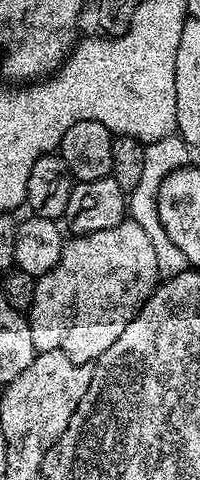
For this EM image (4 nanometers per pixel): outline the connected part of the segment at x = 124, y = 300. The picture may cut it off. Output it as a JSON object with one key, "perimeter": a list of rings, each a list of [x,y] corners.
{"perimeter":[[[134,220],[116,223],[116,227],[108,227],[108,231],[71,236],[62,246],[60,263],[34,282],[28,320],[35,350],[38,353],[60,351],[68,355],[68,359],[83,363],[97,361],[104,351],[108,351],[108,347],[112,347],[112,343],[116,343],[116,339],[120,339],[120,335],[124,335],[124,327],[132,323],[134,316],[142,310],[142,304],[152,296],[159,284],[155,248],[147,232]]]}

